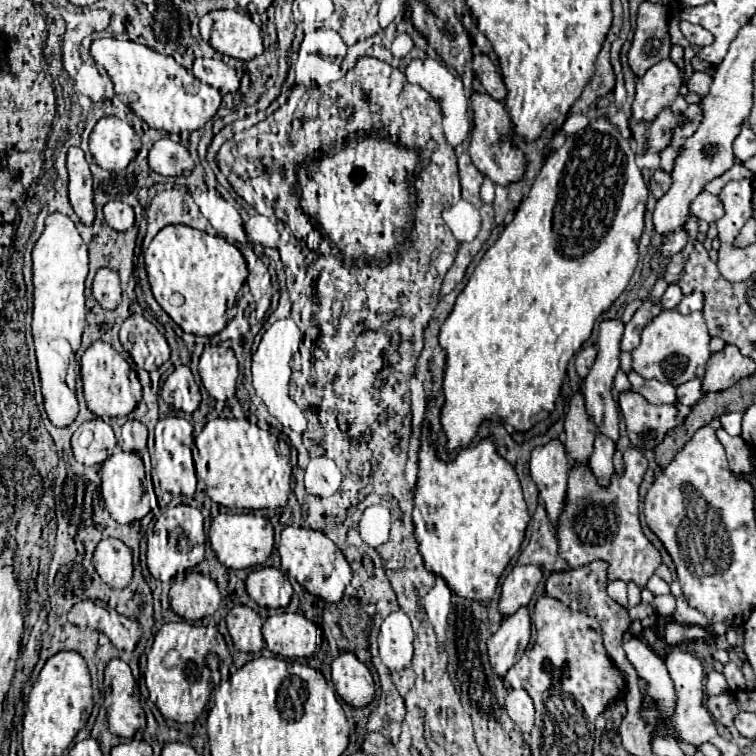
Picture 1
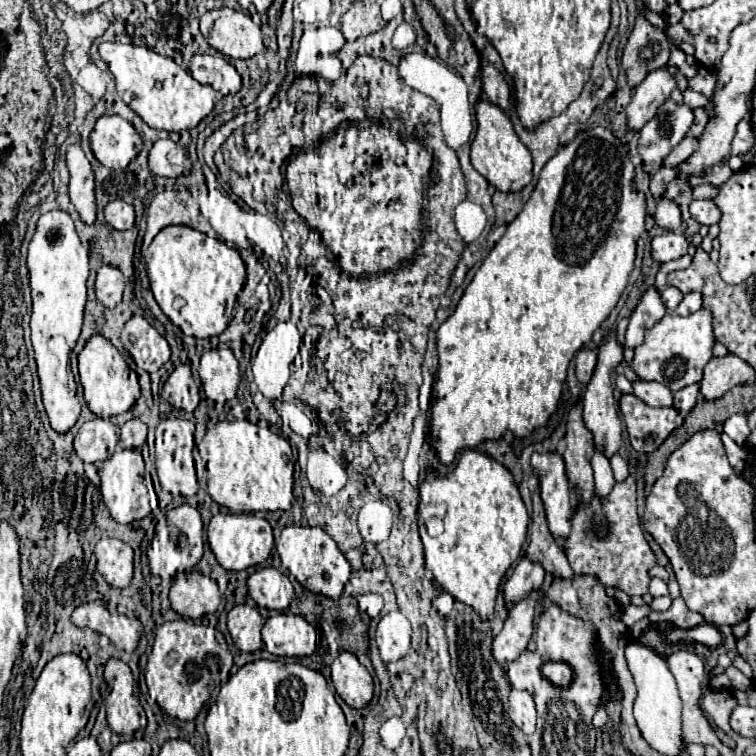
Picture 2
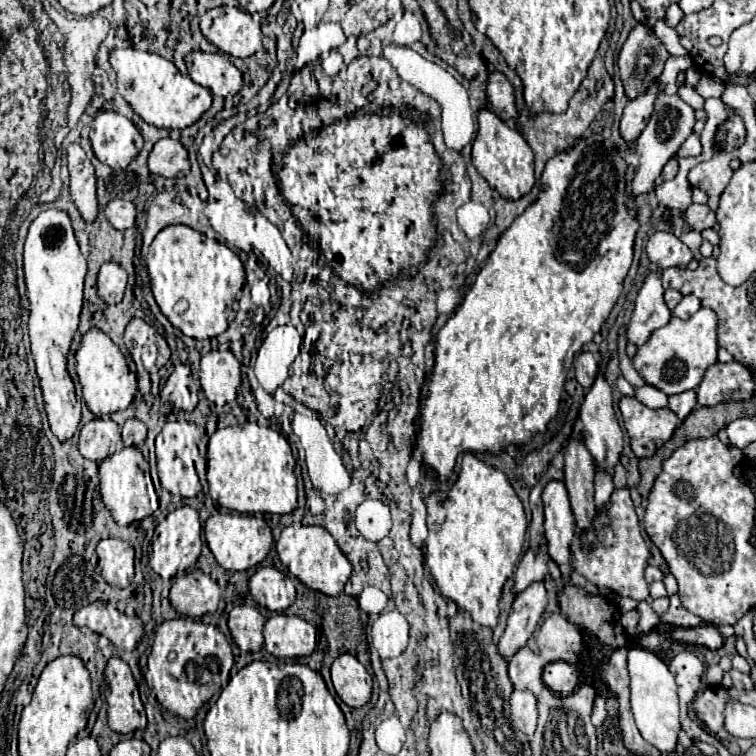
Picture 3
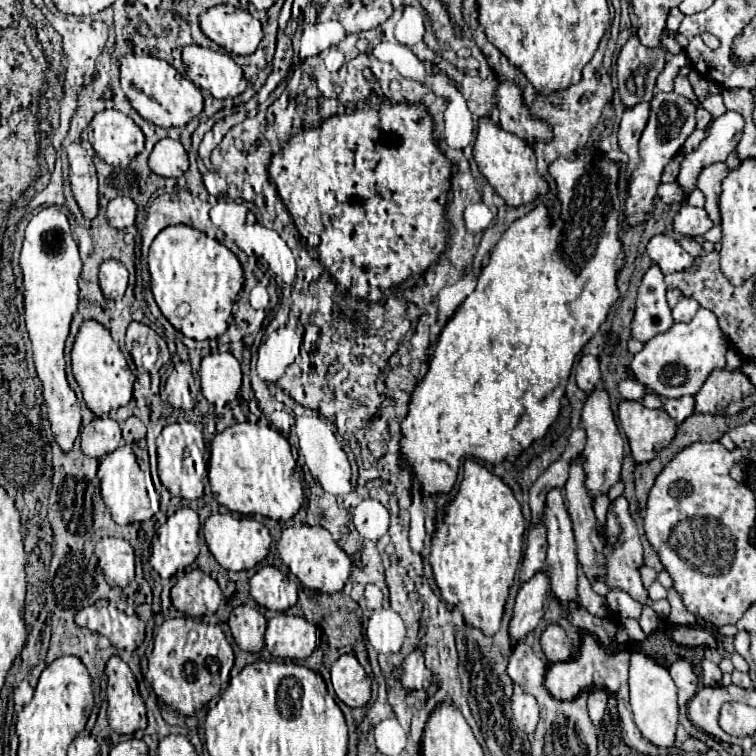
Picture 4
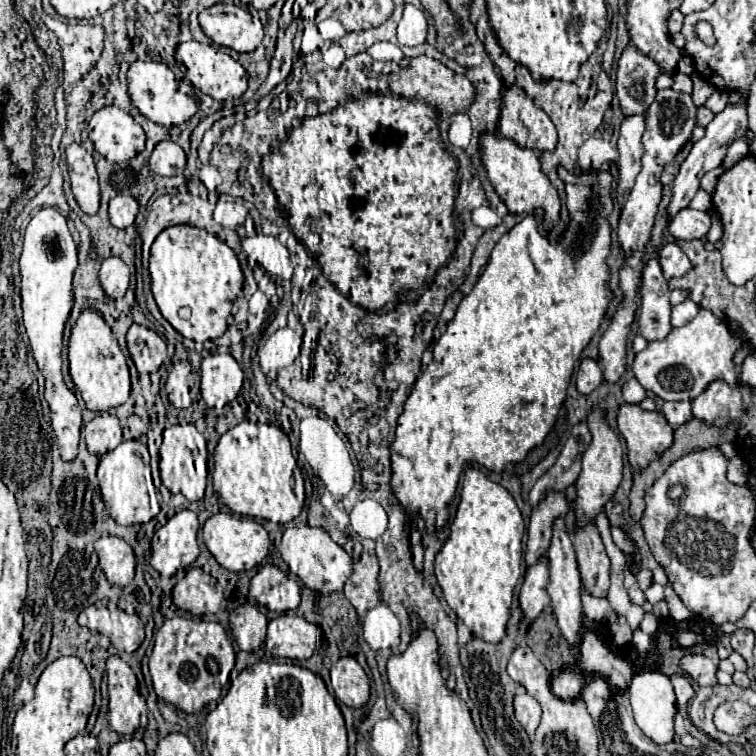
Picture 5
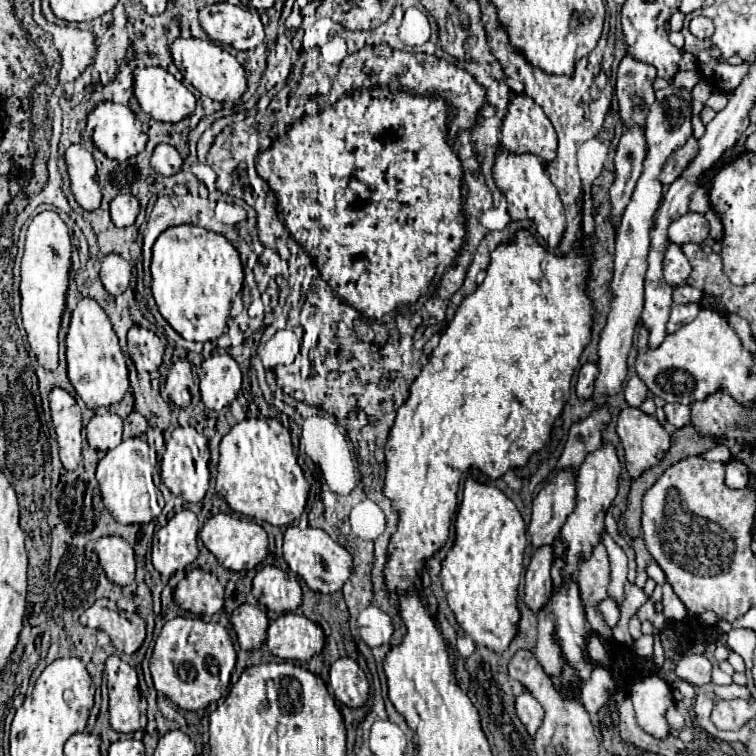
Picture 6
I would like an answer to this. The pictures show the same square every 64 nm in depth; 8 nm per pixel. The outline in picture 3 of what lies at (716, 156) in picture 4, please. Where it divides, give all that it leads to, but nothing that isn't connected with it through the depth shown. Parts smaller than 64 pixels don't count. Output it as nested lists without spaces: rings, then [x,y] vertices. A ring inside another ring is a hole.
[[[732,114],[728,116],[720,126],[718,126],[718,132],[712,140],[712,150],[716,154],[720,152],[732,152],[734,148],[738,148],[742,142],[744,142],[744,122],[740,116]]]

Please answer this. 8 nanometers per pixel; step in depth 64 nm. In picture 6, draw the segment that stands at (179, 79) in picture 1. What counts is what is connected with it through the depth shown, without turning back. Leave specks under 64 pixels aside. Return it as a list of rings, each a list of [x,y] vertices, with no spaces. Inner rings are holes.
[[[136,68],[134,92],[140,108],[160,122],[180,122],[194,112],[196,98],[164,68]]]

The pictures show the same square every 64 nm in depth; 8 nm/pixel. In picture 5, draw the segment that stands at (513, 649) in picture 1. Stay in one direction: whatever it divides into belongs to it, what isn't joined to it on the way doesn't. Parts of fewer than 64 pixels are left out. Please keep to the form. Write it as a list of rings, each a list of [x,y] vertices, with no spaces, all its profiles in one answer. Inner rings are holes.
[[[542,556],[534,566],[526,570],[526,578],[520,590],[520,606],[524,610],[528,624],[532,624],[540,616],[544,606],[550,602],[546,588],[548,588],[548,558]]]

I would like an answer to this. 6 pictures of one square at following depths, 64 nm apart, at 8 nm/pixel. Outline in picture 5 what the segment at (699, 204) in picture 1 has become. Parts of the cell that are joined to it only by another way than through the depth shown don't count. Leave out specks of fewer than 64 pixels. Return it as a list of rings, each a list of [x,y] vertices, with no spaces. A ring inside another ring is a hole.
[[[686,208],[672,218],[668,230],[676,240],[704,240],[710,230],[710,216],[708,212]]]

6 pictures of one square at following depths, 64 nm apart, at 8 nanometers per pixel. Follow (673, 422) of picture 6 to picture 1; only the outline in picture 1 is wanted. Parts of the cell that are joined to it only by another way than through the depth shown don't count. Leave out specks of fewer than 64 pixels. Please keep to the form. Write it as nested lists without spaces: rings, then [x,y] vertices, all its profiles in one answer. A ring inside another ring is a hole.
[[[696,378],[696,380],[690,380],[688,384],[682,384],[680,388],[676,388],[676,396],[682,406],[694,406],[702,396],[702,382]]]

